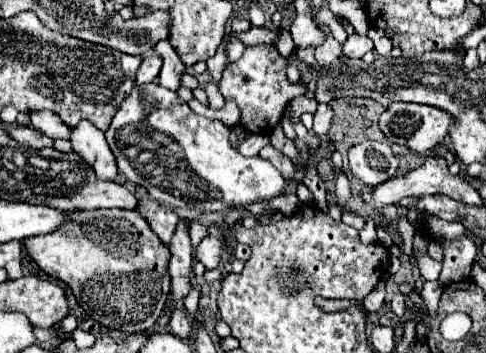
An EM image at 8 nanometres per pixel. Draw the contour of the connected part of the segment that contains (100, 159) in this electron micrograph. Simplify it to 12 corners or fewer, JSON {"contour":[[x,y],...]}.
{"contour":[[81,121],[69,141],[101,181],[115,181],[119,169],[105,135]]}

